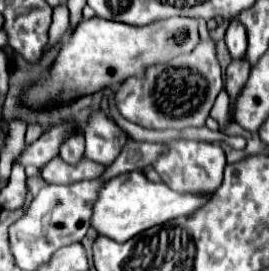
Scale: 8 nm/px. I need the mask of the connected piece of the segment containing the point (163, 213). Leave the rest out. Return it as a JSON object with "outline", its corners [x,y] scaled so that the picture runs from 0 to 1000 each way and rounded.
{"outline":[[[517,627],[465,635],[465,642],[413,657],[375,694],[375,716],[361,731],[361,760],[346,775],[338,834],[368,863],[390,863],[428,893],[472,893],[480,878],[494,878],[502,863],[546,849],[561,834],[613,827],[613,819],[651,812],[665,797],[710,797],[717,782],[755,768],[784,738],[784,723],[792,716],[762,716],[762,708],[747,708],[747,716],[665,716],[665,708],[636,701],[613,672],[546,664],[539,642]]]}

